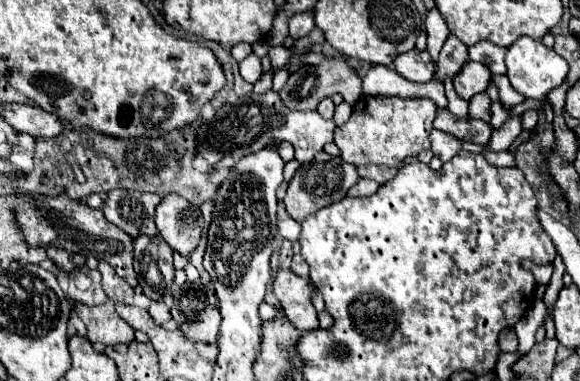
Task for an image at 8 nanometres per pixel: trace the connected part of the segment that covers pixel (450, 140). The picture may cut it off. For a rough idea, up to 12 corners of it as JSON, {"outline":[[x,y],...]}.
{"outline":[[447,132],[429,134],[433,156],[449,162],[461,140]]}

